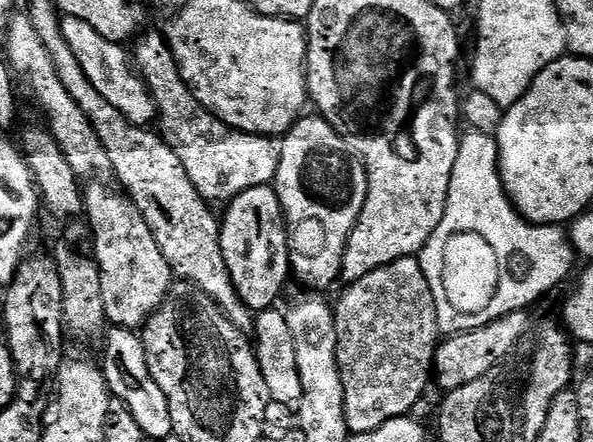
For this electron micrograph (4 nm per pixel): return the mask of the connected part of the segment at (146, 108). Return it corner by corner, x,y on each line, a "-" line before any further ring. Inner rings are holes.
64,17
61,25
69,48
73,48
73,56
77,56
85,76
89,76
89,84
93,84
93,88
97,88
97,92
101,92
101,96
105,96
105,100
109,100
109,104
113,104
113,108
117,108
117,112
124,114
133,125
150,127
157,118
155,102
143,79
133,69
128,51
126,54
120,43
105,40
105,36
93,32
85,20

